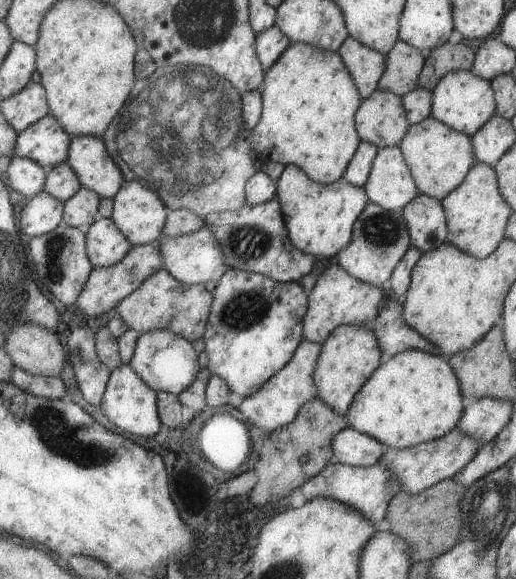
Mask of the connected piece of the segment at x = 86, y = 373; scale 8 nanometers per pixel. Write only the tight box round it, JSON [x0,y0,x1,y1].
[66,322,110,407]

